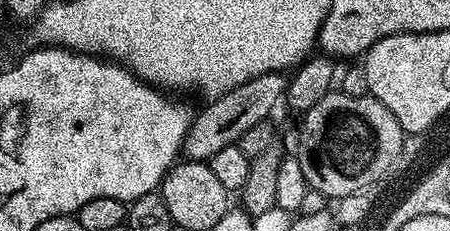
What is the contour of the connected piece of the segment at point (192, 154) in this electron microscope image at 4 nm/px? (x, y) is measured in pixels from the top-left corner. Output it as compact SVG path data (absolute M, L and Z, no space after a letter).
M279 71L266 73L262 77L254 77L234 89L230 93L205 102L204 108L192 120L192 127L184 138L182 155L185 160L202 163L214 157L226 145L237 145L246 129L258 125L258 121L269 118L276 106L281 106L288 90L288 79Z

